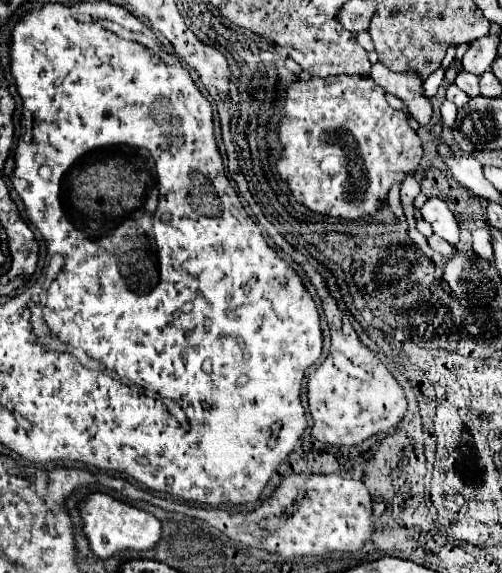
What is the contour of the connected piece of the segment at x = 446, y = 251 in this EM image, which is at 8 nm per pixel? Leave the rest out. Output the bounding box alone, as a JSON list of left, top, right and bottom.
[429,235,455,257]

